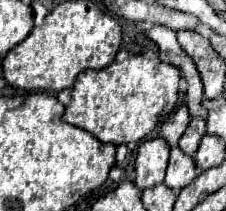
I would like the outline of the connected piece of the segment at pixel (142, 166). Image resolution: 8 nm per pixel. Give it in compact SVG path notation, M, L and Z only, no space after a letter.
M152 138L140 144L136 154L136 180L134 180L140 190L156 186L164 180L168 154L170 148L164 138Z

